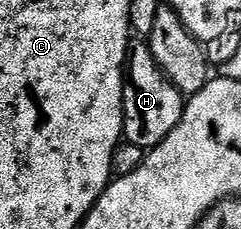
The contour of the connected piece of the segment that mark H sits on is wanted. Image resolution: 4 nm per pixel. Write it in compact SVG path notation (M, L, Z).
M146 41L131 42L126 50L122 84L122 134L125 142L143 149L160 145L182 119L184 96L166 80Z

